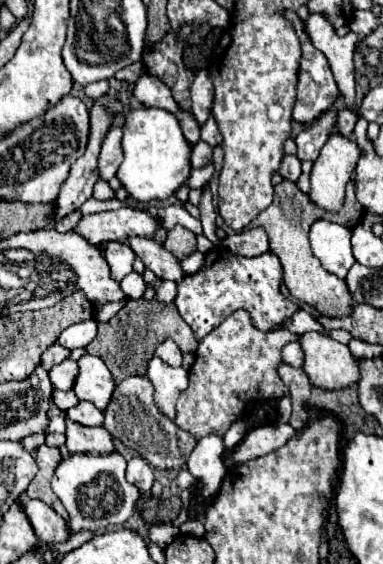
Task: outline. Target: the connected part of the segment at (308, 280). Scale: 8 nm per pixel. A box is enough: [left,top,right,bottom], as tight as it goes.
[247,180,364,318]

